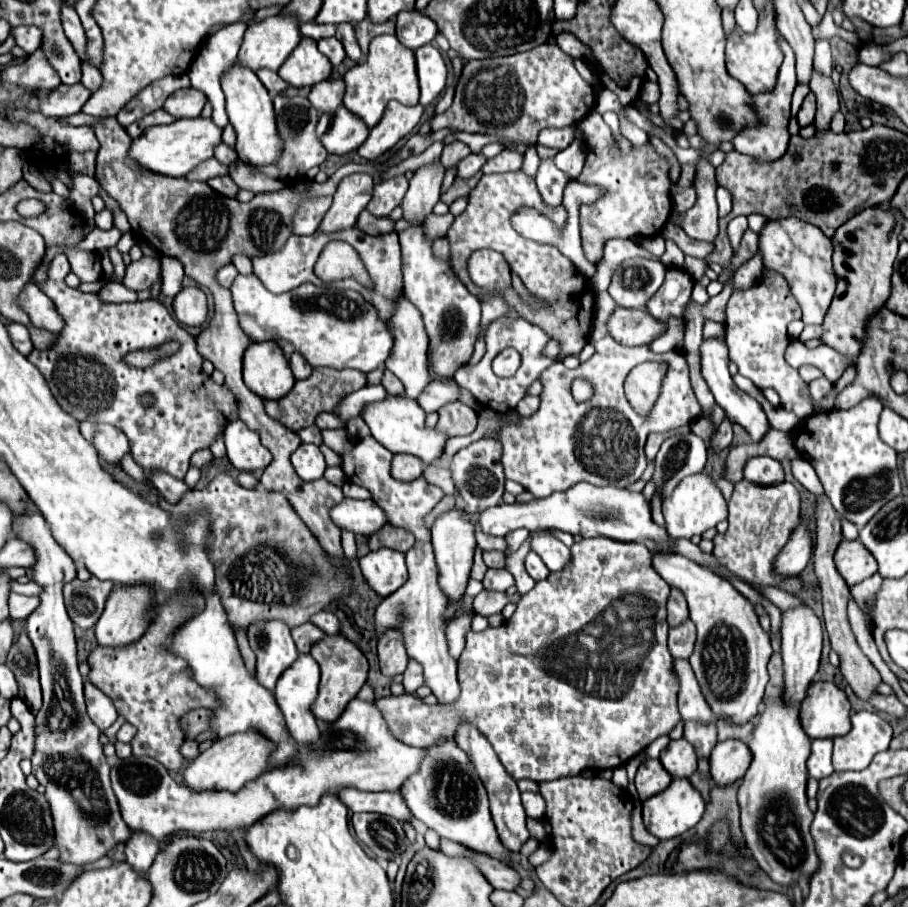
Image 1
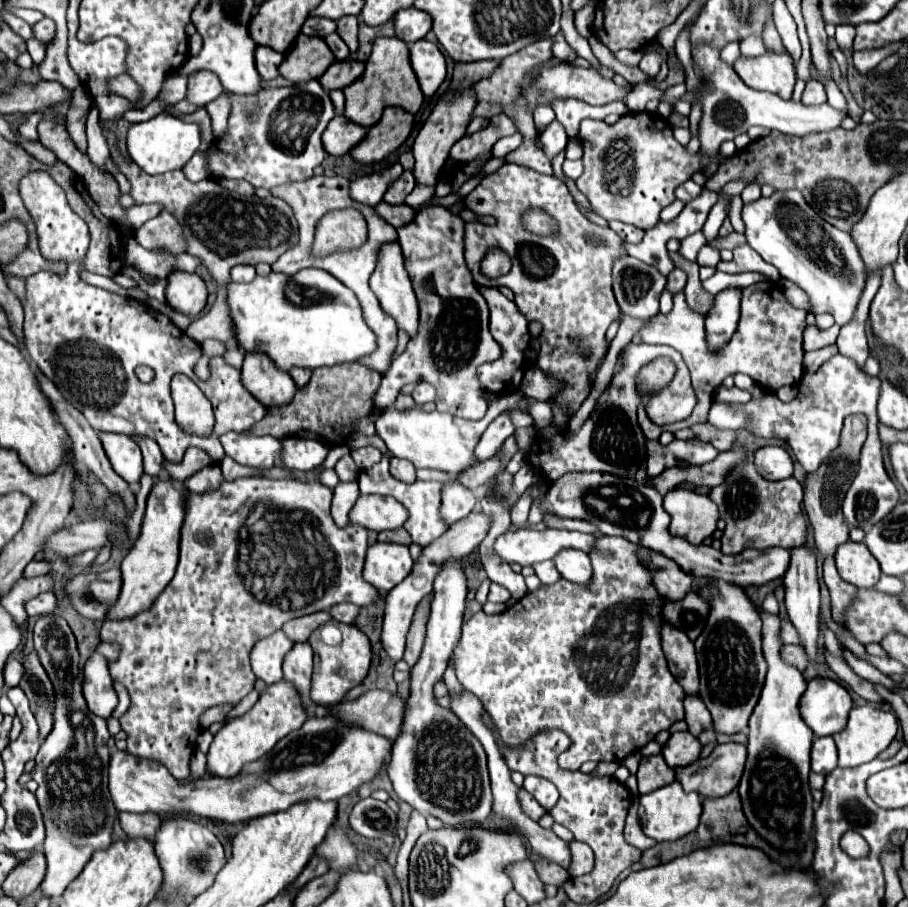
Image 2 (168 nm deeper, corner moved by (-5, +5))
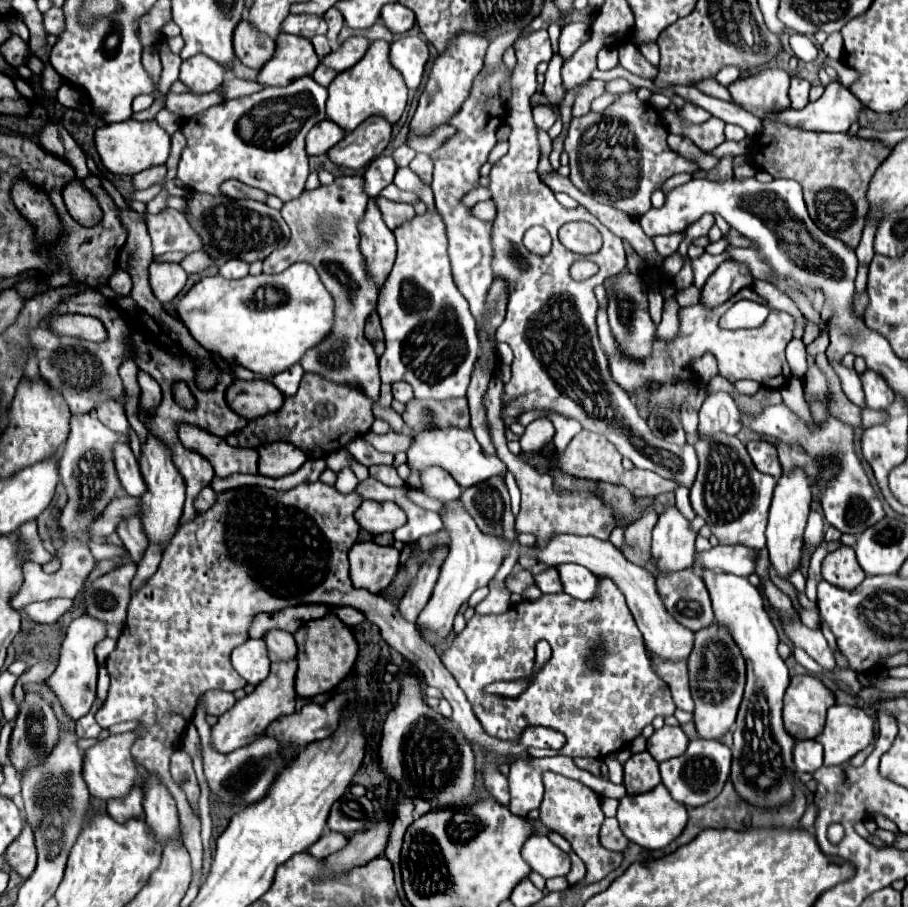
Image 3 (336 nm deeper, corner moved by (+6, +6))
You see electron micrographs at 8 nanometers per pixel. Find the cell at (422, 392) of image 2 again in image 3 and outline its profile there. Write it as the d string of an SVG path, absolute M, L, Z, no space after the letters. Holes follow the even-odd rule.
M396 382L396 384L392 384L392 394L394 394L394 398L396 398L398 402L402 402L402 404L406 404L406 402L414 396L412 386L410 386L408 382Z

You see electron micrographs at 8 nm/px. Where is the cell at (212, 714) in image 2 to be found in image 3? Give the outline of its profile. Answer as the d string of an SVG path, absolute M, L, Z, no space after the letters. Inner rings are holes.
M216 690L216 692L206 692L204 698L202 698L202 704L204 704L204 708L206 708L208 714L222 716L226 710L230 710L236 704L236 698L230 692Z

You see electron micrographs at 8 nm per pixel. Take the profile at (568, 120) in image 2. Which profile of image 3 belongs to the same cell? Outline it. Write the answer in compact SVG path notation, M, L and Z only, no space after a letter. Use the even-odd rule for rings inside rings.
M554 52L552 60L548 62L548 70L546 70L546 80L544 80L544 94L550 98L552 104L562 104L564 100L564 88L562 88L562 78L560 78L560 68L562 68L562 56L558 52Z

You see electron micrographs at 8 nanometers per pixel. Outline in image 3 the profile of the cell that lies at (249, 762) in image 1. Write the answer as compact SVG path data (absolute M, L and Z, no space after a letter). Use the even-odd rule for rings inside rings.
M280 660L274 662L270 668L270 674L264 682L260 682L252 694L238 700L236 706L232 706L228 712L224 712L216 726L212 726L212 744L218 752L228 754L236 748L242 748L250 742L254 742L270 722L278 720L280 716L292 714L296 704L296 690L294 690L294 676L296 676L296 660Z

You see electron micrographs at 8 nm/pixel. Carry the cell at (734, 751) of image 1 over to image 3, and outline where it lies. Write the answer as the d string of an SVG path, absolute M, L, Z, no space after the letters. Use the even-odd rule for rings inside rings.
M696 738L696 740L688 742L688 748L682 756L660 762L662 784L668 788L670 796L676 798L680 804L704 806L722 792L724 782L730 776L730 762L732 762L732 754L726 744L722 744L718 740Z

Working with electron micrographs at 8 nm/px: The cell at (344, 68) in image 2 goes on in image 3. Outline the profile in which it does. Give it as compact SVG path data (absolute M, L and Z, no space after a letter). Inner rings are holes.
M352 36L348 38L336 52L330 52L322 62L326 66L332 66L336 72L344 72L352 68L368 50L370 40L364 36Z

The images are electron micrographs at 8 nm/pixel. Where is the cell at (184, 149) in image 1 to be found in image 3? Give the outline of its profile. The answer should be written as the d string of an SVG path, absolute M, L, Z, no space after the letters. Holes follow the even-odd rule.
M124 120L124 122L96 128L94 146L108 172L118 176L134 176L150 166L158 166L166 162L170 154L170 136L156 124L156 120L150 120L150 122Z

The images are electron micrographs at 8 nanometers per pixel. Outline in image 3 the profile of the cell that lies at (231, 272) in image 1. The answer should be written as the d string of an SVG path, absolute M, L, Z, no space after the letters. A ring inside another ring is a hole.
M228 260L228 262L224 262L224 264L220 266L218 272L220 272L224 278L242 278L242 276L248 274L248 266L250 266L250 264L244 264L244 260Z

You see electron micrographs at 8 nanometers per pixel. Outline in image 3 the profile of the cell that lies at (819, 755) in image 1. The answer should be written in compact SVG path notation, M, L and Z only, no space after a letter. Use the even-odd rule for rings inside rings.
M798 740L792 756L798 772L816 772L822 766L822 746L816 740Z

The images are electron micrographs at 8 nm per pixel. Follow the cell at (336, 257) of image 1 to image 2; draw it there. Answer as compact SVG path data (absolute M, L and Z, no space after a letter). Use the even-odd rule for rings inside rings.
M391 243L391 245L385 245L379 253L379 261L377 261L377 267L371 275L371 291L375 293L375 297L379 299L381 303L381 309L395 319L397 327L403 329L411 339L415 339L415 333L419 329L419 303L417 303L417 297L415 297L415 291L411 287L411 279L407 277L407 271L403 267L403 255L401 255L401 247L397 243Z

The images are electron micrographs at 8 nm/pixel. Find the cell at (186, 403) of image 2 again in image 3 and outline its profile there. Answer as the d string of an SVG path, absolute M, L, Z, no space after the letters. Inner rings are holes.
M180 424L178 436L184 448L194 448L194 452L200 452L210 460L216 476L230 476L232 472L258 472L258 454L254 448L234 448L226 440L190 424Z

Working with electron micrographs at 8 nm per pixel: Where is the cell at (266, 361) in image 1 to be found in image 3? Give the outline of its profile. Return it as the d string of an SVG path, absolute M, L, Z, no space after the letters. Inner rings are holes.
M234 380L226 390L226 402L242 418L254 420L268 412L276 412L284 402L284 394L266 380Z

